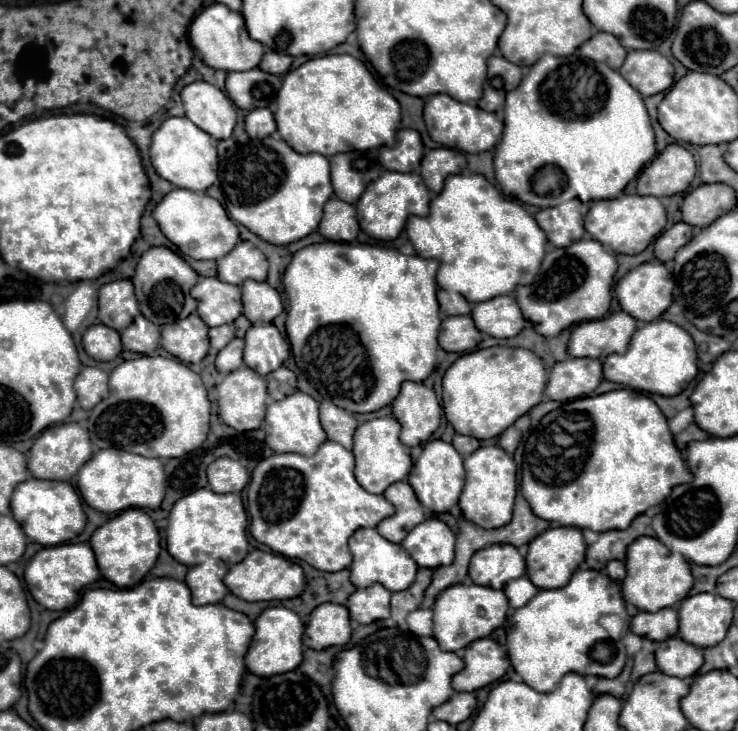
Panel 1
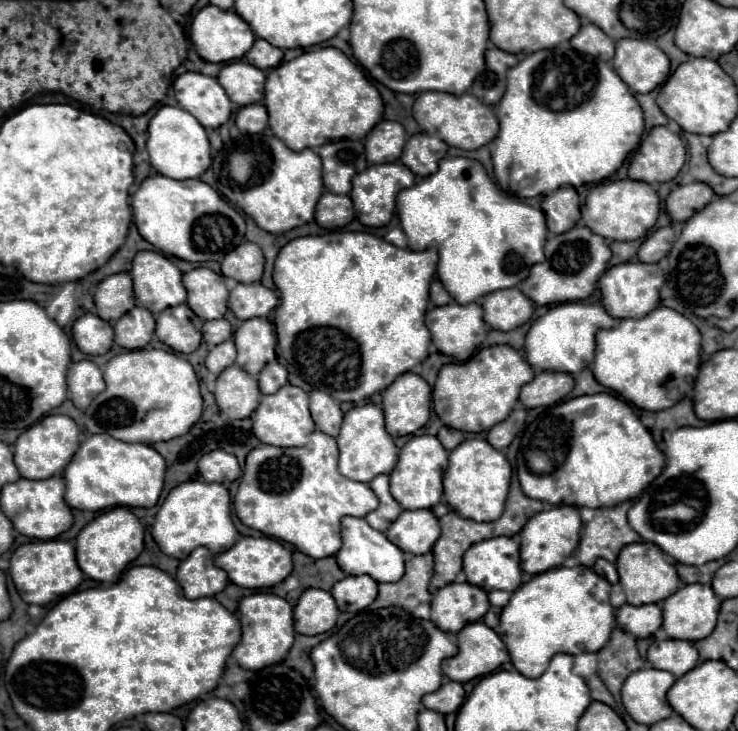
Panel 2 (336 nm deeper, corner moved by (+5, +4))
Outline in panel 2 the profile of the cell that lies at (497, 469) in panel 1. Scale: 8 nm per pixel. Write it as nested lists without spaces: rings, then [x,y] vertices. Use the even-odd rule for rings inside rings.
[[[485,438],[463,440],[453,452],[449,452],[449,466],[443,472],[445,502],[463,518],[477,522],[497,520],[503,514],[505,498],[509,492],[509,480],[511,466],[501,450],[491,448]]]

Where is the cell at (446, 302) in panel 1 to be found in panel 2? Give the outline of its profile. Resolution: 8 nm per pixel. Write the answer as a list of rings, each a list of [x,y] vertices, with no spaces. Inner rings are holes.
[[[433,280],[433,282],[431,282],[431,292],[429,292],[429,296],[431,296],[431,304],[433,304],[433,306],[443,306],[443,304],[449,304],[449,302],[451,302],[449,292],[443,288],[443,284],[441,284],[439,280]]]

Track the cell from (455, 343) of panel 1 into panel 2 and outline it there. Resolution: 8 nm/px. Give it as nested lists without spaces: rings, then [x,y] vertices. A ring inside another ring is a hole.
[[[451,302],[451,304],[435,306],[435,308],[427,310],[427,328],[433,334],[435,348],[441,354],[453,356],[453,358],[457,358],[461,362],[469,360],[479,350],[479,346],[483,344],[483,340],[487,338],[487,332],[489,332],[489,326],[483,320],[483,308],[477,302],[467,304],[467,306]]]

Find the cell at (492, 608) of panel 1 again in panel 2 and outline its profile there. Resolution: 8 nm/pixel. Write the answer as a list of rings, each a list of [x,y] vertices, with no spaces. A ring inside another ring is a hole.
[[[469,582],[447,584],[431,600],[431,622],[443,632],[459,632],[465,624],[481,620],[489,610],[487,594]]]

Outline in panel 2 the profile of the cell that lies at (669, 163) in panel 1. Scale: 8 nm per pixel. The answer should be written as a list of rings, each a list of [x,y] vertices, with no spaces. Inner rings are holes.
[[[655,126],[631,156],[629,178],[643,182],[669,182],[677,176],[683,164],[683,140],[665,126]]]

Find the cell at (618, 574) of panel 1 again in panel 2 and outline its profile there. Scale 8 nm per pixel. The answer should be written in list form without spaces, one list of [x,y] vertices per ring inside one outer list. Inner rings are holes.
[[[603,558],[595,562],[593,570],[595,570],[599,576],[603,576],[607,582],[611,582],[611,584],[617,584],[617,582],[619,582],[619,576],[617,576],[617,568],[615,568],[615,564],[611,564],[611,562],[603,560]]]

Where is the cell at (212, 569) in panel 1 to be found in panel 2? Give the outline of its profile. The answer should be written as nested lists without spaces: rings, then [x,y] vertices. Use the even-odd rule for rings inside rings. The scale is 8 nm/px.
[[[199,546],[177,568],[177,582],[185,598],[215,596],[227,586],[227,572],[213,564],[213,554]]]

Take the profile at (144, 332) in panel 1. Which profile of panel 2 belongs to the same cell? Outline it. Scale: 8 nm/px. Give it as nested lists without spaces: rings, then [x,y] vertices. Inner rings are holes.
[[[135,306],[131,312],[127,312],[115,322],[115,342],[127,350],[145,348],[153,332],[155,332],[155,318],[143,306]]]

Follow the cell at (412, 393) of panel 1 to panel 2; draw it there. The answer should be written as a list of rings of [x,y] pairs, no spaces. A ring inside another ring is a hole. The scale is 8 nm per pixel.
[[[405,372],[383,392],[385,428],[391,436],[407,436],[429,420],[431,388],[413,372]]]

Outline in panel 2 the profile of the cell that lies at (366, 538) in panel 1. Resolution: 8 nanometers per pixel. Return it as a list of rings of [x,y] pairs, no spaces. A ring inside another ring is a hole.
[[[345,516],[341,520],[341,538],[343,546],[337,552],[337,564],[345,574],[367,574],[377,582],[395,582],[403,576],[405,572],[405,558],[401,548],[391,544],[387,536],[379,530],[373,530],[365,518],[355,518],[355,516]]]

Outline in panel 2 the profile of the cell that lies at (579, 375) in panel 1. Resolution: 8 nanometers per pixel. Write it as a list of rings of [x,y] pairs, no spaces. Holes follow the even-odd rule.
[[[539,372],[529,384],[521,388],[519,402],[525,408],[553,406],[563,400],[575,386],[573,376],[563,372]]]

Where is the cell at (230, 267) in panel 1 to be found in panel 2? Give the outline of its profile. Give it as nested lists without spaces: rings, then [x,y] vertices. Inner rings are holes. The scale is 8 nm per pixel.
[[[245,242],[235,252],[229,252],[221,262],[221,272],[237,282],[259,282],[263,274],[263,252],[257,244]]]

